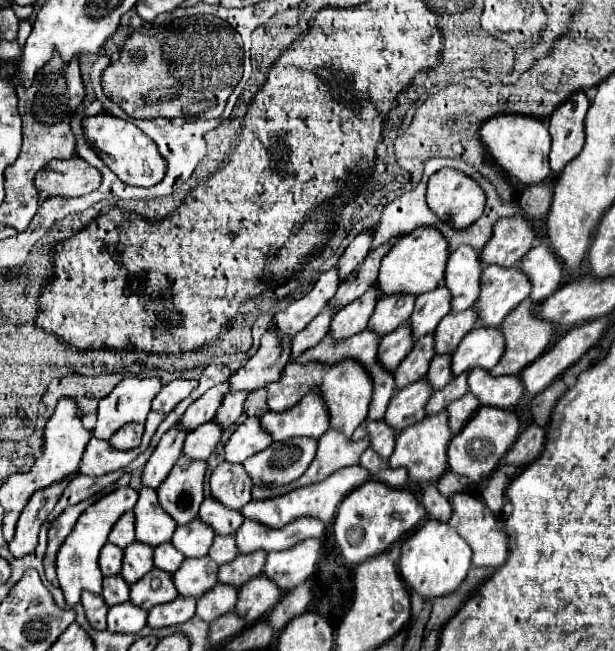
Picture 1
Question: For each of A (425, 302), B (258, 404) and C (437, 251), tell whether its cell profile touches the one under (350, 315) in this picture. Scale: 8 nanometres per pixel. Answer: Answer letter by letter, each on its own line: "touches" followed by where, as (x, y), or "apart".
A: apart
B: apart
C: touches (377, 291)

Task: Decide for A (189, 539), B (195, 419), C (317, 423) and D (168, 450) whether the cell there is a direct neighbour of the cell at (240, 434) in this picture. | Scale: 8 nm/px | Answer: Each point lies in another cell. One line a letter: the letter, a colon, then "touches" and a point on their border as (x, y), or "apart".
A: apart
B: apart
C: touches (265, 429)
D: apart

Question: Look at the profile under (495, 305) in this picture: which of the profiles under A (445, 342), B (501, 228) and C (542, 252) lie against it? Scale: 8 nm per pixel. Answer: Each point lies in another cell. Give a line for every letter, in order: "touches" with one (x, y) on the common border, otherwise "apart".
A: touches (477, 314)
B: touches (502, 265)
C: touches (528, 279)

